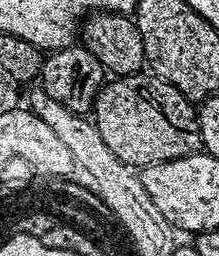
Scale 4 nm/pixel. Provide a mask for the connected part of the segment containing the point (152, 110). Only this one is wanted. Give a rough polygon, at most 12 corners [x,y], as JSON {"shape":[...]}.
{"shape":[[153,75],[115,76],[92,120],[131,167],[202,149],[197,108]]}

